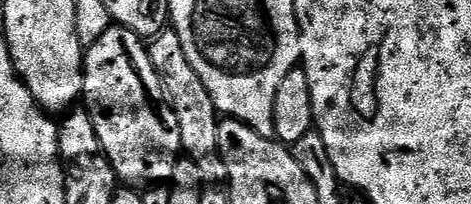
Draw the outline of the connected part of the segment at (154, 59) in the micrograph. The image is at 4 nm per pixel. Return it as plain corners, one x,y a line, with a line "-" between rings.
163,30
158,36
153,37
151,44
154,45
148,48
148,63
154,75
156,92
161,105
166,107
168,112
170,107
169,115
172,117
181,151
194,159
194,164
204,181
212,182
216,177
219,179
224,170
216,146
220,120
216,115
214,103
210,101
210,95
202,91
198,76
192,70
192,66
188,66
188,60
184,58
180,40
175,32

